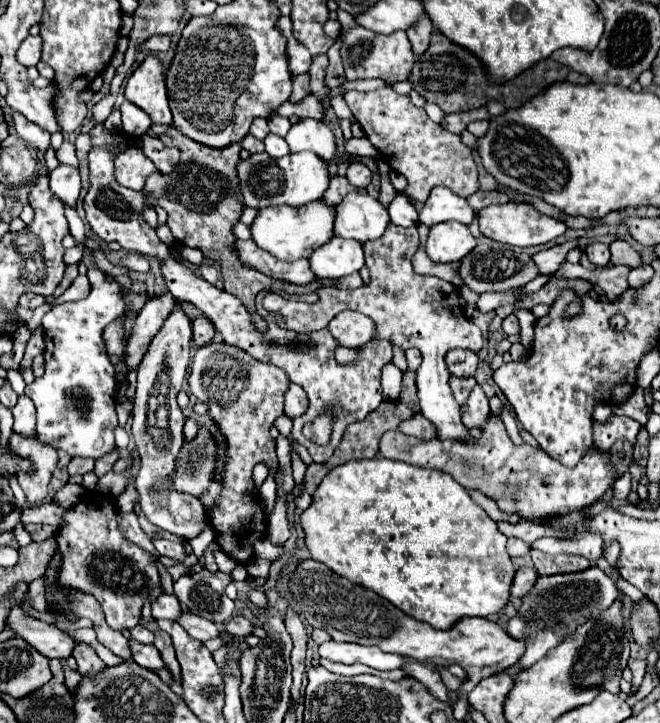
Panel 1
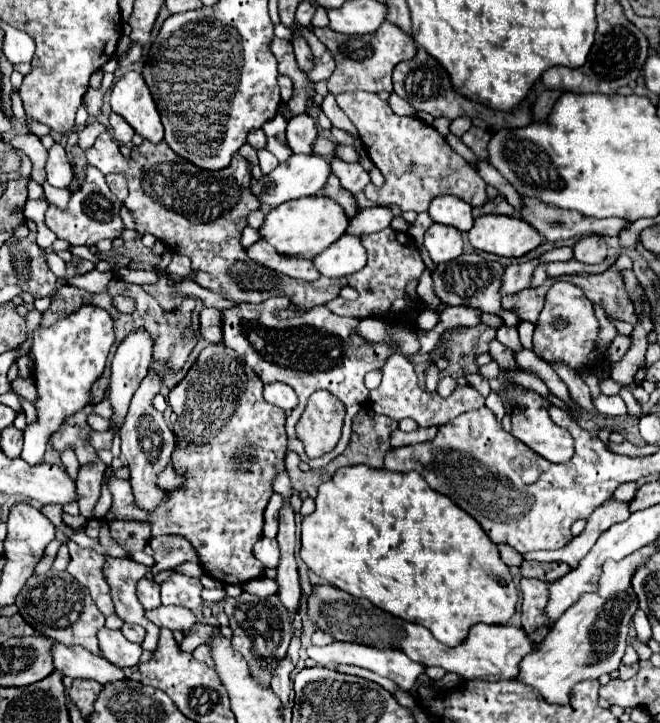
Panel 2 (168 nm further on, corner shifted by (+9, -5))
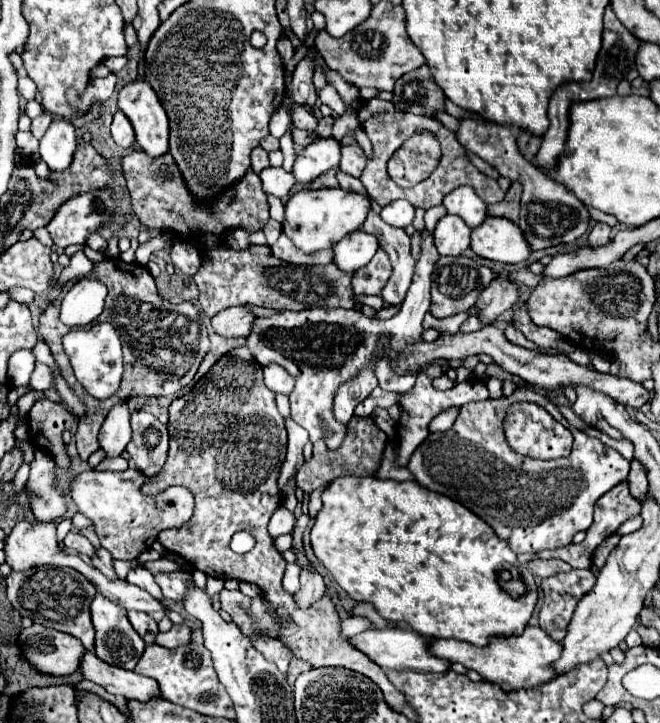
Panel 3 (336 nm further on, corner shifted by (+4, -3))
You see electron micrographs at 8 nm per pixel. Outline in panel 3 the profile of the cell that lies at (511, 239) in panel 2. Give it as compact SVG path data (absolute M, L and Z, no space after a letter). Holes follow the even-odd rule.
M488 216L478 228L472 230L470 246L478 256L504 264L526 262L532 254L522 230L508 218Z

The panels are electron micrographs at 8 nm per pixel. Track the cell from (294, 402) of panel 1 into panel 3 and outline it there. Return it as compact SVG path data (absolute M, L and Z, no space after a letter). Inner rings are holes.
M272 364L264 368L264 384L274 392L274 394L284 394L288 396L294 390L294 378L280 366Z

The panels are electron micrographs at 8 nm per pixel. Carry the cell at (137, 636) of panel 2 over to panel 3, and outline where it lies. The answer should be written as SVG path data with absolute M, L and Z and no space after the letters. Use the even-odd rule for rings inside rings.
M128 612L128 620L130 620L132 628L142 636L142 640L146 642L146 646L154 644L156 634L158 634L158 624L156 624L148 614L142 614L142 612Z

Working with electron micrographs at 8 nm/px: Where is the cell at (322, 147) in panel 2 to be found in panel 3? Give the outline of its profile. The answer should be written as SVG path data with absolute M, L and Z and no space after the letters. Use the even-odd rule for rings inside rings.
M294 128L294 130L292 130L292 136L294 136L294 144L296 144L296 146L300 146L300 148L304 148L304 146L312 144L312 142L318 138L318 134L316 134L316 132L304 132L304 130L298 130L298 128Z

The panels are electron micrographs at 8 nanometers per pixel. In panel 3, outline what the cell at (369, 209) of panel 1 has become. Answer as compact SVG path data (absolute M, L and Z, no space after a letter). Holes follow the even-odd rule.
M394 200L390 202L388 206L382 208L380 212L382 220L390 226L398 226L398 228L404 228L412 222L414 218L414 206L408 202L408 200Z

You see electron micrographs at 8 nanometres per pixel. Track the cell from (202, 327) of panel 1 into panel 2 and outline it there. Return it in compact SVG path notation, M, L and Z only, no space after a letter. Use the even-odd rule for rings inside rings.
M203 308L201 312L201 336L211 342L211 344L219 344L223 340L223 312L215 310L215 308Z

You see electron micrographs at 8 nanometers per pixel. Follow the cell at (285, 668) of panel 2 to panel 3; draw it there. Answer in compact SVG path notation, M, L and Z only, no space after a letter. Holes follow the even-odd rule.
M254 640L252 644L264 654L266 660L274 662L284 676L288 674L288 664L294 658L294 654L290 652L290 648L286 648L284 644L280 644L280 640Z

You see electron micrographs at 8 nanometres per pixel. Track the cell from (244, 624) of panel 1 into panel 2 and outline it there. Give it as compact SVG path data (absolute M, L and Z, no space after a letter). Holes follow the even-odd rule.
M195 624L191 630L185 632L183 642L179 644L179 648L183 652L193 652L199 644L207 644L209 638L217 632L215 626L205 626L205 624Z

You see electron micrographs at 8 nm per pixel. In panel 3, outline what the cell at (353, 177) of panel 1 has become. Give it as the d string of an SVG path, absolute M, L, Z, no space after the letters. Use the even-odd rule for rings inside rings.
M352 144L352 146L342 146L342 160L340 160L340 170L354 176L354 178L360 178L362 176L362 170L366 168L366 156L362 152L362 148L358 144Z

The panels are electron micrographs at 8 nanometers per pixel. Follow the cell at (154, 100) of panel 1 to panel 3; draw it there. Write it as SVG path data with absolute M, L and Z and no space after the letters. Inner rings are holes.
M146 80L128 82L118 92L118 106L132 122L144 152L154 158L168 152L168 116Z

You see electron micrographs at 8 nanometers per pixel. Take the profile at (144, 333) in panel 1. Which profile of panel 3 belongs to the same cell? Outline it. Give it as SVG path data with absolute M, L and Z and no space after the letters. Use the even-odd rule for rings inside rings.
M118 402L108 412L102 428L100 428L100 446L104 448L106 456L114 458L120 456L130 442L132 426L130 426L130 408L128 402Z

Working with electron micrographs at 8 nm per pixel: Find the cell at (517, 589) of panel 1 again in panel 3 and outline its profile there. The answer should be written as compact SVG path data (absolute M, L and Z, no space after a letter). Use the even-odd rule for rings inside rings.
M570 570L566 574L554 574L540 584L542 606L538 612L538 626L552 638L562 640L566 626L578 600L594 586L596 576L590 570Z

